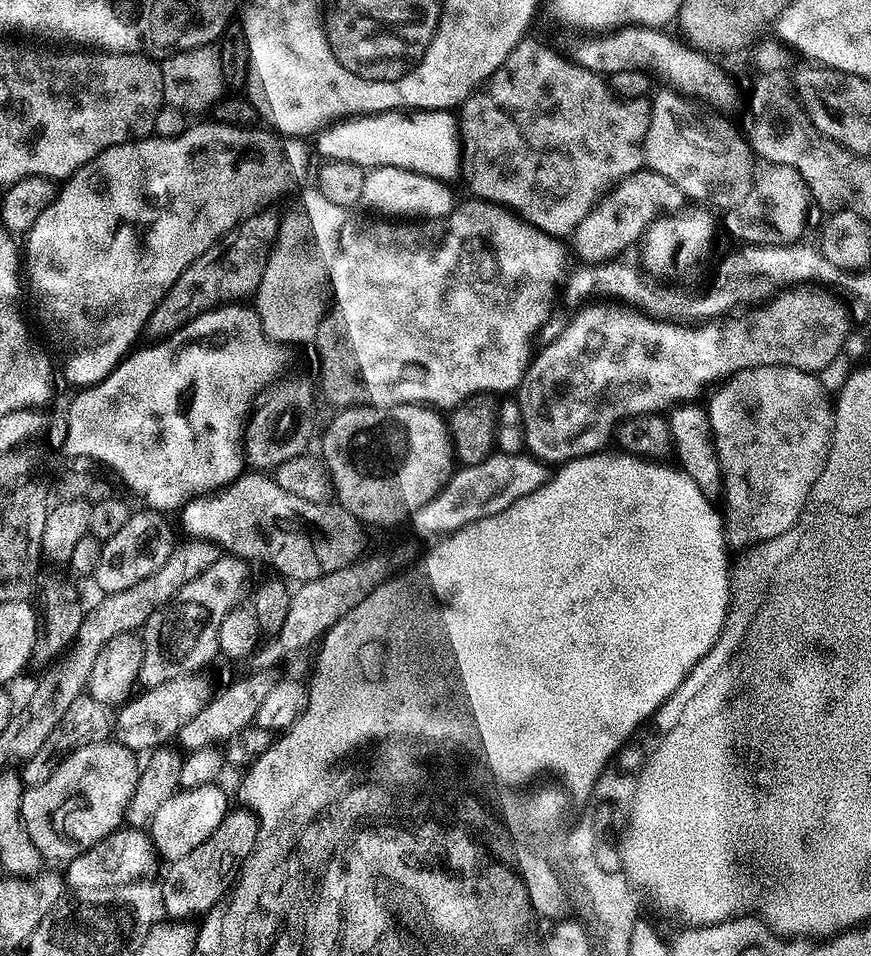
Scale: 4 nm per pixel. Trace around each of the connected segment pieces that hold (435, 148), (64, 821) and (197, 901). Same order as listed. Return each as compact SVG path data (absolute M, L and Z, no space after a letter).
M397 110L353 116L320 129L315 140L324 160L354 162L366 170L398 166L445 182L460 176L460 125L448 110Z
M119 742L104 745L96 757L91 757L82 780L55 805L57 808L51 813L52 823L60 835L81 849L91 848L112 832L120 831L128 815L129 801L140 782L142 764L136 761L139 760L137 753Z
M229 811L217 832L204 844L180 860L171 861L168 877L163 877L164 905L169 917L176 922L188 922L191 916L208 912L220 899L233 891L236 871L241 871L248 855L256 848L260 838L260 822L251 811Z

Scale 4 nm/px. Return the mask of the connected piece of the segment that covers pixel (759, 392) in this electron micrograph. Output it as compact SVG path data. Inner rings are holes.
M760 366L750 370L742 370L737 376L728 377L712 394L713 396L709 398L708 404L706 403L706 411L709 430L714 437L716 447L717 462L715 466L720 470L723 484L722 501L724 500L724 508L722 504L722 519L724 522L724 539L729 549L740 548L739 550L747 550L753 548L756 544L764 544L768 540L786 534L800 521L800 515L804 512L806 502L810 498L814 482L818 482L818 474L822 474L822 466L826 466L826 458L830 454L832 427L834 426L834 418L832 417L834 404L829 393L825 392L824 387L820 384L819 375L803 372L797 368L782 368L780 366Z

